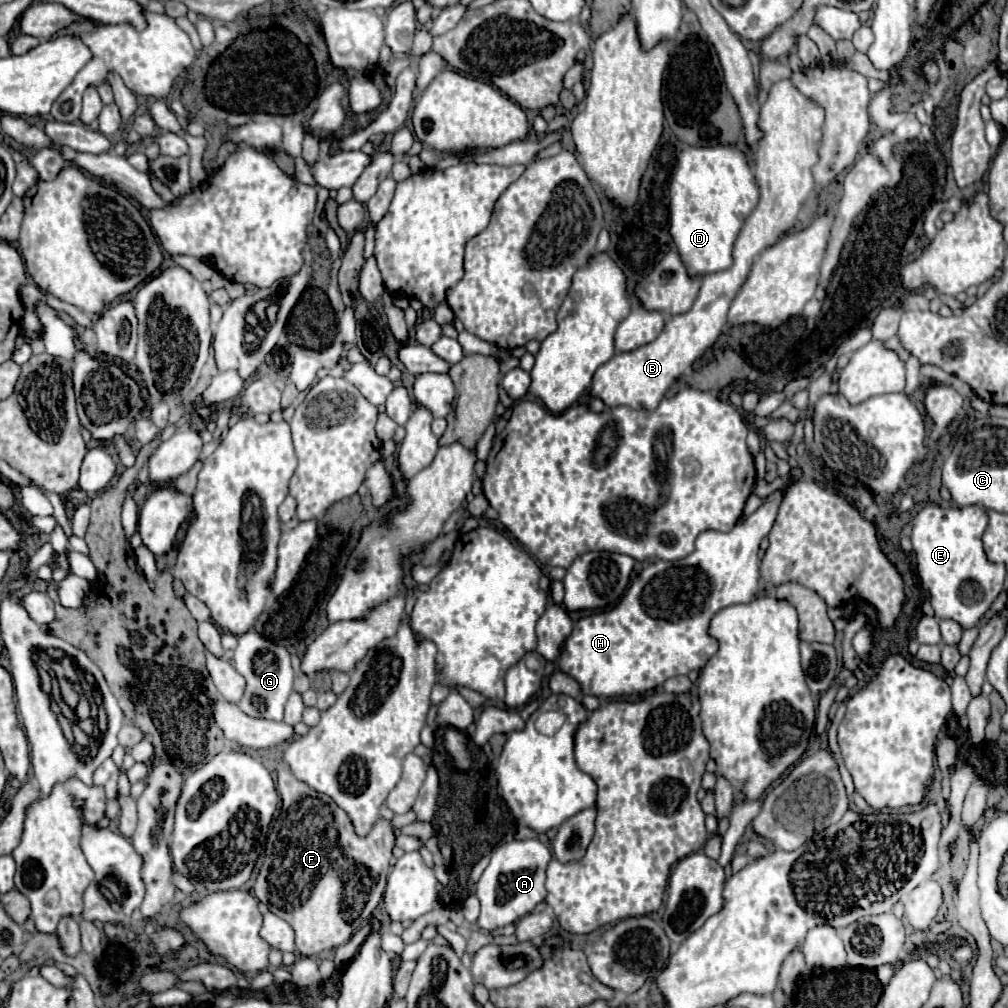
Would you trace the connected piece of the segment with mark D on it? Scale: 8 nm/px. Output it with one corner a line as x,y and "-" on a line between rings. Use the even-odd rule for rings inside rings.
735,145
685,147
677,156
669,184
671,235
691,275
715,273
731,267
731,249
749,213
759,201
759,187
749,161

